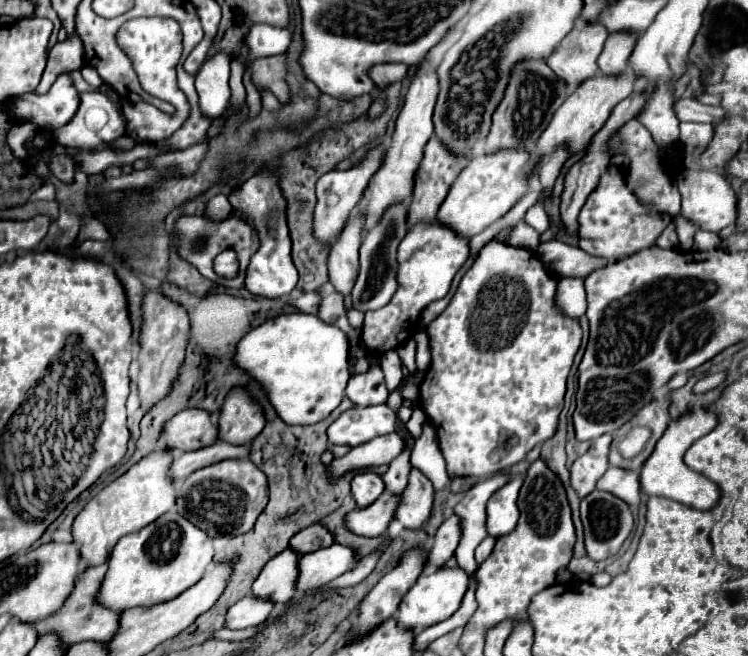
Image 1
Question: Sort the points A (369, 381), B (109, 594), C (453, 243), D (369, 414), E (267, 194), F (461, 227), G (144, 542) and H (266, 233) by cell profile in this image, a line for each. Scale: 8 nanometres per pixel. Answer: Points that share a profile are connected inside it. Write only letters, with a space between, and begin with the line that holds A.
A
B G
C
D
E H
F

